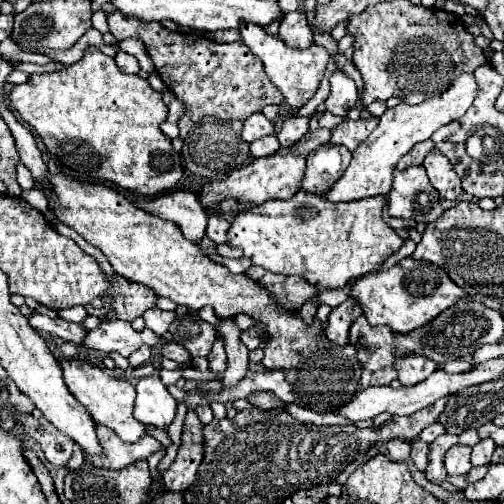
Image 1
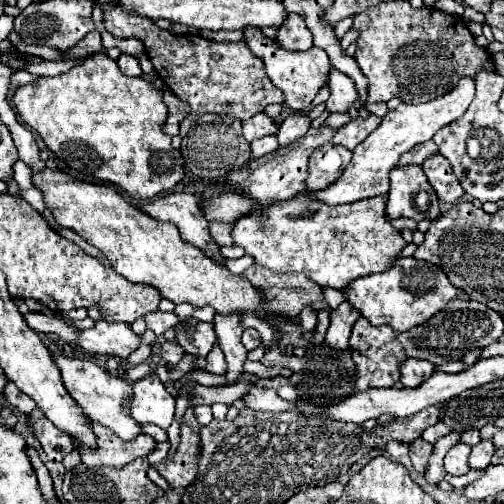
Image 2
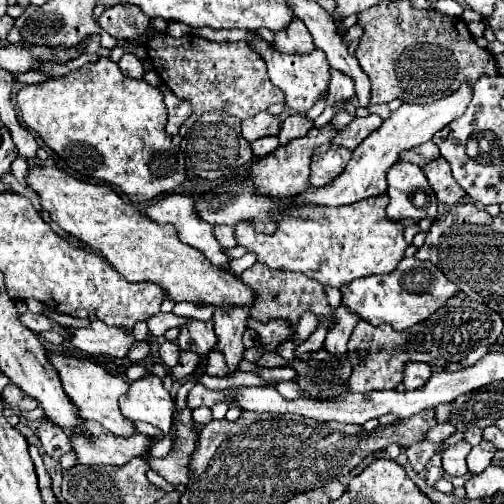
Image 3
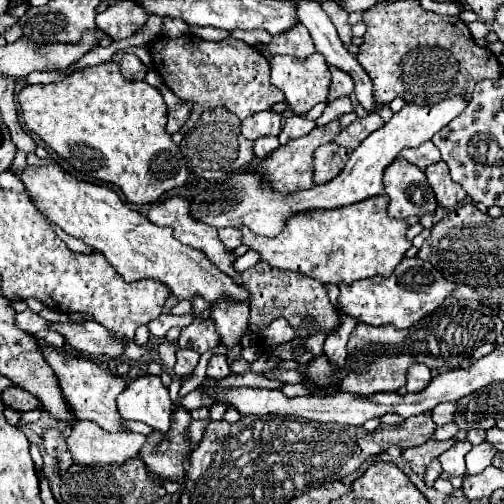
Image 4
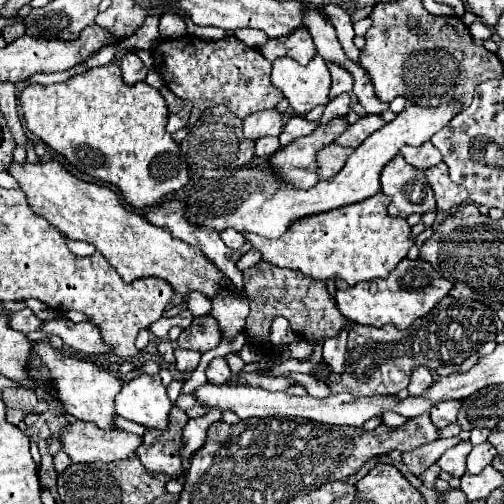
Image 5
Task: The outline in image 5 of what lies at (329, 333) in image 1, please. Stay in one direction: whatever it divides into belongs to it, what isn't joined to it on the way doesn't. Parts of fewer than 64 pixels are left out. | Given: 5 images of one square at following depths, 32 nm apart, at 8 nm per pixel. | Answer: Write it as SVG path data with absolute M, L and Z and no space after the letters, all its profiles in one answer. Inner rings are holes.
M348 324L344 328L344 332L332 340L326 340L324 342L324 350L322 350L322 356L324 356L324 364L328 366L330 374L342 374L344 372L344 356L346 356L346 336L348 336L348 328L352 324Z

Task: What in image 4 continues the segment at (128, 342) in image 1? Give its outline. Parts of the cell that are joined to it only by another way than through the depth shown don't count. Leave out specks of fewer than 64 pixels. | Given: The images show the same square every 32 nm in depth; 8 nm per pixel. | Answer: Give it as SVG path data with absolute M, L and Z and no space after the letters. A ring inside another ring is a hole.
M86 320L84 324L52 322L48 324L48 330L58 332L74 350L120 358L120 340L108 336L108 332L104 332L104 328L100 328L100 324L96 324L94 320Z

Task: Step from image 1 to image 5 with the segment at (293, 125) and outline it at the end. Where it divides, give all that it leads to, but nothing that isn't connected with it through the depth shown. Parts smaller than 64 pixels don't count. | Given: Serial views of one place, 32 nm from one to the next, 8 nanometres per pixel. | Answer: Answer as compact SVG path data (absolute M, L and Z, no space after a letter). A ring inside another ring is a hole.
M292 116L292 118L286 122L286 126L284 126L282 134L280 134L280 144L282 144L282 146L288 146L288 144L294 142L296 138L302 138L302 136L312 134L316 128L318 128L318 122L310 122L310 120L306 120L306 118L302 118L302 116Z

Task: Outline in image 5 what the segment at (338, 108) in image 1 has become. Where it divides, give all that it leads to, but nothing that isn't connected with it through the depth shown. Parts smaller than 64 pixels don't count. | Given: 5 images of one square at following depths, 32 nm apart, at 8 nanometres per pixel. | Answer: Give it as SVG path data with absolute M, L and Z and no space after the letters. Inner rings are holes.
M326 62L330 74L332 74L332 88L330 88L330 98L336 98L342 92L352 92L352 74L344 70L342 66L334 62Z

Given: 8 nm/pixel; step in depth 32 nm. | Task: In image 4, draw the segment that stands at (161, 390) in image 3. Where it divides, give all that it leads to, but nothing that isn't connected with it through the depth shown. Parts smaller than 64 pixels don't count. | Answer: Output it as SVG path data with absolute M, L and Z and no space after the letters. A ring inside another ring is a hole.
M142 374L126 384L116 398L118 412L126 420L144 422L160 432L168 432L172 416L172 400L168 390L162 386L160 376Z

